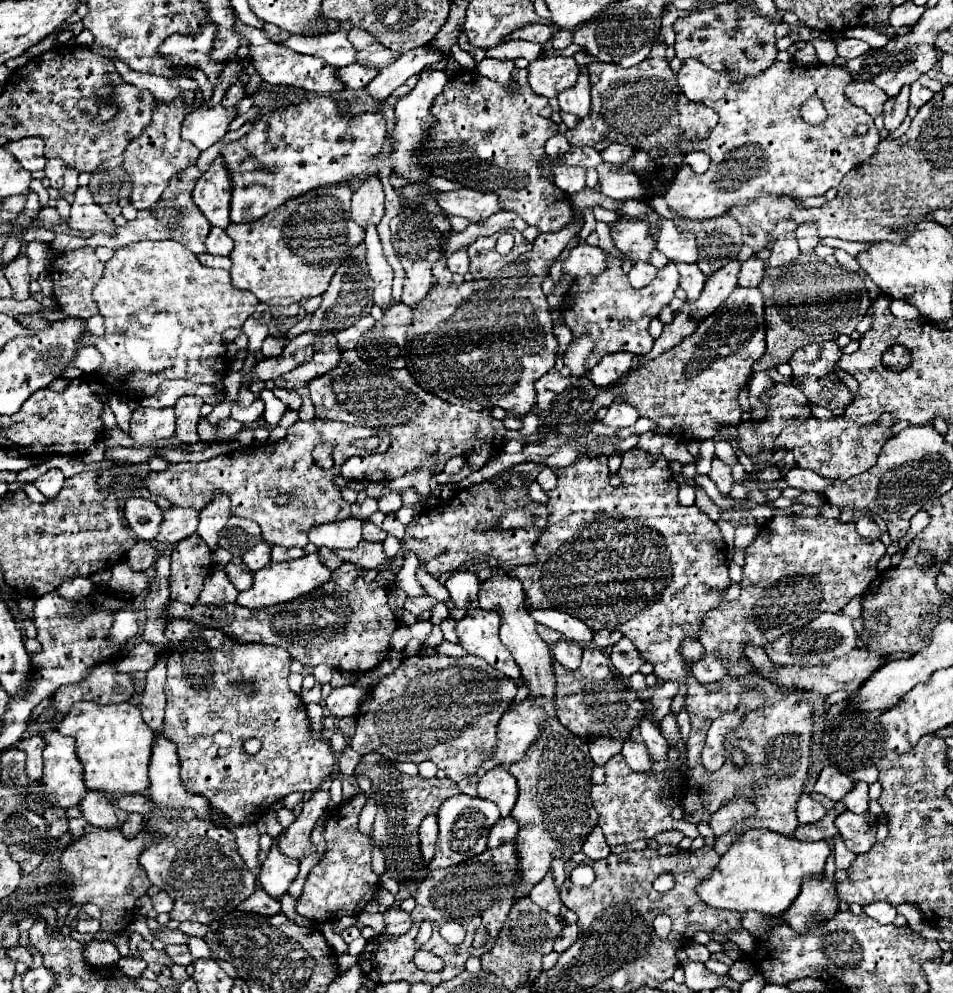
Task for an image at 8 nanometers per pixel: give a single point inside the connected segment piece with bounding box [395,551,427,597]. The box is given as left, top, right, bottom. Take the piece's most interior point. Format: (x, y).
(406, 578)

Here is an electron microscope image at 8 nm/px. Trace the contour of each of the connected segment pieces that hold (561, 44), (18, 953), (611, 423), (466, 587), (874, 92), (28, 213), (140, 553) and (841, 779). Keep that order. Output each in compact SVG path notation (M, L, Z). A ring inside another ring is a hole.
M558 29L550 39L552 49L566 49L570 43L572 43L572 31L566 29Z
M16 947L16 949L8 951L8 957L10 957L12 961L22 961L22 963L26 963L28 967L32 965L32 955L30 955L30 951L24 949L24 947Z
M614 401L610 407L608 407L608 413L598 419L602 425L608 425L608 427L616 427L616 429L622 429L622 427L630 427L634 425L638 419L638 413L632 405L628 403L618 403Z
M469 570L456 571L444 585L450 591L450 599L456 607L467 610L478 607L479 581L475 573Z
M858 81L858 83L850 85L850 87L846 89L846 93L848 93L848 99L850 99L854 105L864 107L866 113L872 115L872 117L882 115L882 105L884 105L886 99L888 99L888 95L886 95L882 89L878 89L876 85L872 85L872 83L868 83L868 81Z
M31 191L27 196L24 211L20 215L24 215L24 217L36 217L39 211L39 196L37 193Z
M138 541L134 545L134 549L130 549L128 555L126 555L128 565L134 571L146 571L148 567L152 567L156 563L158 557L160 557L160 553L156 551L154 543L144 543L144 541Z
M826 765L826 767L822 769L816 785L814 785L814 791L830 797L832 801L840 801L846 793L850 793L852 785L854 785L854 783L850 781L848 775L840 773L840 771L838 771L836 767L832 767L832 765Z

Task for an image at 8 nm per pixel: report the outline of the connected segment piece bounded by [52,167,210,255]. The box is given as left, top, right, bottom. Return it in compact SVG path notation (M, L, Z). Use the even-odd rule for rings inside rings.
M188 167L180 173L176 173L172 177L172 181L168 183L168 189L162 193L160 201L156 205L152 205L152 209L144 209L144 211L138 211L138 217L134 221L128 221L124 227L120 227L116 231L116 235L108 235L108 233L96 233L88 239L82 239L82 237L76 237L76 235L70 235L70 233L60 233L54 241L52 241L52 249L56 251L74 251L74 249L80 249L80 247L98 247L98 245L106 245L106 247L124 247L128 243L134 243L134 241L144 241L144 239L150 239L150 241L162 241L162 239L172 239L172 241L178 241L182 243L184 247L188 247L194 255L200 255L206 251L206 245L204 245L204 239L208 237L210 233L210 223L208 219L196 209L194 201L192 201L192 185L196 183L196 179L200 177L200 169L198 167Z

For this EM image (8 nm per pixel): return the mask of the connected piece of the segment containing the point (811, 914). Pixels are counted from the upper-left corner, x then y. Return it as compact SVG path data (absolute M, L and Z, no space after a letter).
M804 881L800 897L792 903L792 909L782 915L796 933L806 933L816 921L824 923L838 911L836 883L824 881Z

